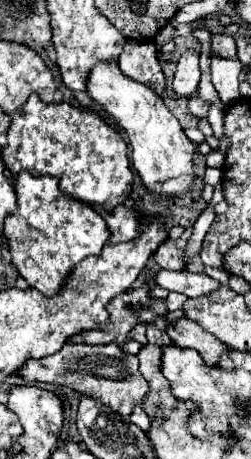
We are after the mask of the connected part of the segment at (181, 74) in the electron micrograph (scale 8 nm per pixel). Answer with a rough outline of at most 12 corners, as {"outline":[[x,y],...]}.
{"outline":[[186,50],[174,74],[176,96],[190,96],[200,82],[200,52]]}

